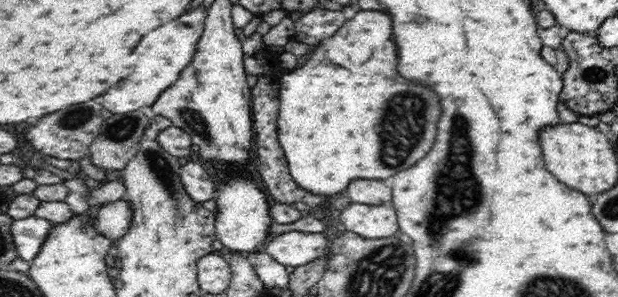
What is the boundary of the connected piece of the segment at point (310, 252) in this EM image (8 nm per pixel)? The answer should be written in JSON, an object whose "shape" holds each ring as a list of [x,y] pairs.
{"shape":[[[287,231],[270,238],[266,252],[284,266],[296,268],[325,256],[328,243],[324,233]]]}

